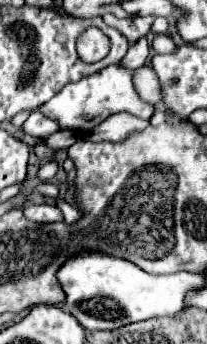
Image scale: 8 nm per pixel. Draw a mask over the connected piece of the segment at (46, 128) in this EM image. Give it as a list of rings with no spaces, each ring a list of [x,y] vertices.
[[[39,109],[33,111],[33,113],[29,115],[29,119],[23,123],[23,131],[25,131],[27,135],[31,135],[31,137],[49,137],[49,135],[53,135],[55,131],[59,131],[57,127],[59,127],[57,121],[45,117]]]

